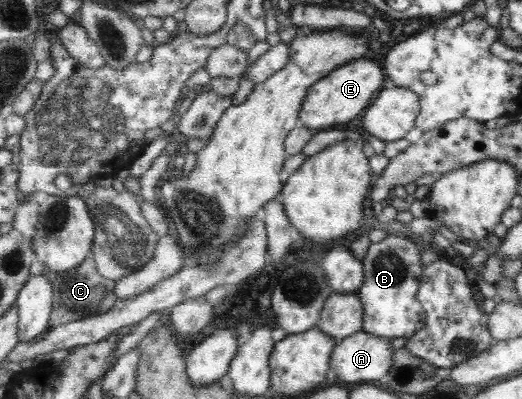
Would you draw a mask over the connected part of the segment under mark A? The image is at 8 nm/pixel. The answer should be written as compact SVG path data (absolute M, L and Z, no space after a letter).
M359 331L335 341L330 365L343 382L379 380L392 363L390 339Z

